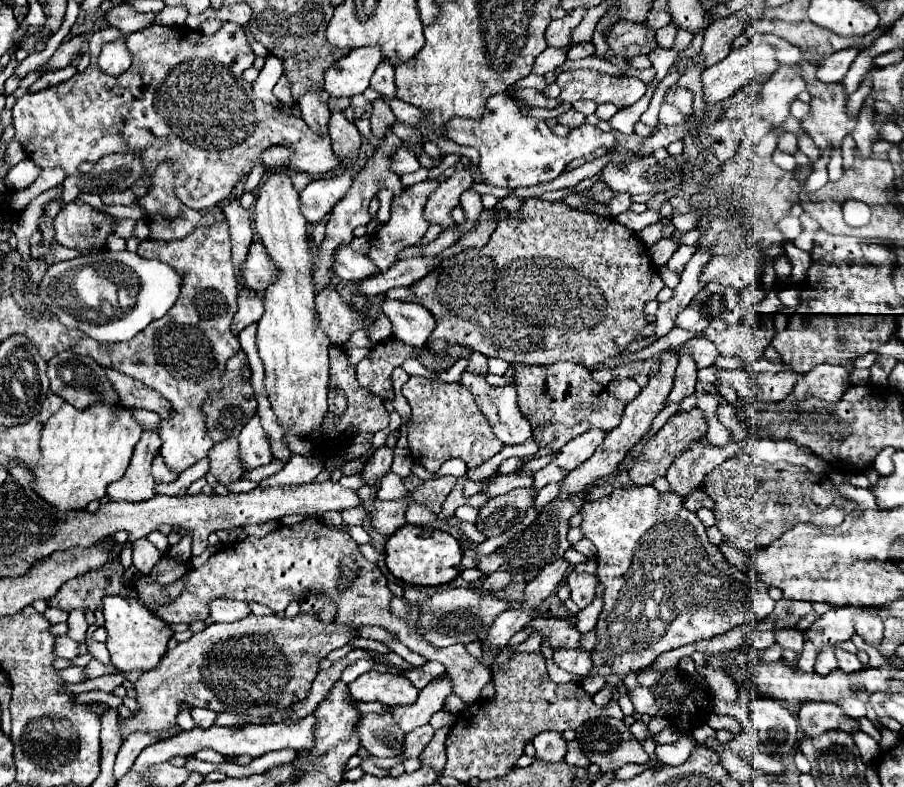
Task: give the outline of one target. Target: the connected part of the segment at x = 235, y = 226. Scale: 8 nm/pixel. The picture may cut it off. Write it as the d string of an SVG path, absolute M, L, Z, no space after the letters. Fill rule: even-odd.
M238 197L230 199L222 207L226 221L230 225L230 239L232 239L232 263L234 271L240 271L242 259L246 259L246 247L252 243L252 225L250 213L238 203Z

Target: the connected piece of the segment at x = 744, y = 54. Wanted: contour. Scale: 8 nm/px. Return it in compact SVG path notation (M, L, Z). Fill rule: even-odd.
M746 43L740 49L732 49L730 55L726 59L722 59L720 63L716 63L714 67L710 67L710 71L704 71L702 77L702 89L706 95L706 101L724 101L732 95L736 95L744 85L756 81L758 85L764 85L766 79L770 79L770 75L776 71L778 61L774 59L776 47L770 43Z

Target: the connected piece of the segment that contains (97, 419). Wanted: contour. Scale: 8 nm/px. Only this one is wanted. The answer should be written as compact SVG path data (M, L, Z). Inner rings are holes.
M96 401L88 409L76 409L70 403L64 403L42 429L42 459L40 469L34 473L34 491L48 503L62 507L62 511L82 509L90 501L102 499L106 487L112 481L122 479L142 431L144 429L128 407Z

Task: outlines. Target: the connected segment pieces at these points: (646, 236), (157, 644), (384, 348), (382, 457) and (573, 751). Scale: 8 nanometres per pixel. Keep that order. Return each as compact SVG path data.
M658 222L645 227L638 233L638 237L640 237L642 243L646 245L646 248L650 248L652 245L654 245L654 243L663 238L662 230L663 224Z
M110 595L110 597L104 597L102 603L104 603L102 613L106 619L104 625L108 631L106 647L110 651L112 663L122 671L154 669L158 661L162 659L162 655L166 653L166 643L172 637L170 627L162 619L158 619L154 613L150 613L138 599Z
M388 337L380 341L372 351L370 357L356 365L356 379L360 387L378 395L382 399L392 401L392 381L390 373L394 367L402 365L408 357L412 357L414 347L406 347L406 343L398 343L398 339Z
M382 445L374 451L374 455L370 457L370 461L364 465L362 469L362 477L368 485L376 485L380 483L380 479L384 477L386 471L390 471L390 465L392 465L392 459L394 459L394 449L388 447L388 445Z
M570 741L568 743L568 753L566 753L564 761L570 763L570 765L576 765L576 767L584 767L586 769L586 755L582 753L582 749L580 749L580 745L576 741Z

